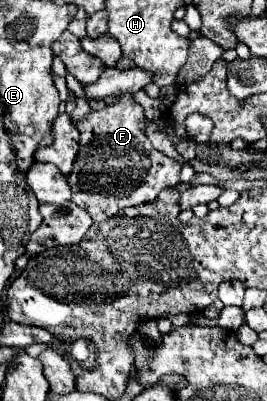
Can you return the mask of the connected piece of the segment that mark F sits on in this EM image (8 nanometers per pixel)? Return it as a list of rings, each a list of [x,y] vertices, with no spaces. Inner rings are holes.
[[[130,93],[122,95],[116,105],[104,107],[100,111],[90,111],[84,119],[76,121],[74,125],[80,131],[80,153],[76,155],[72,173],[68,175],[68,185],[72,189],[72,201],[82,209],[86,209],[88,215],[94,219],[94,223],[110,219],[120,209],[154,201],[162,189],[174,187],[178,183],[180,165],[152,147],[152,143],[144,133],[148,119],[142,107],[130,97]]]

